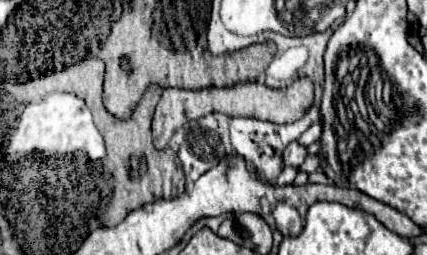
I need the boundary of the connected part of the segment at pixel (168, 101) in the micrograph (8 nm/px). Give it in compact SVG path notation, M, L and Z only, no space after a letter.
M299 77L289 87L283 89L271 89L265 83L247 81L237 83L233 87L207 87L207 89L163 89L163 95L157 103L155 115L153 115L153 143L157 149L167 147L173 133L187 121L199 119L203 115L209 115L213 111L225 113L229 117L255 117L263 121L273 123L293 123L295 119L301 119L305 111L313 103L313 81L309 77Z

